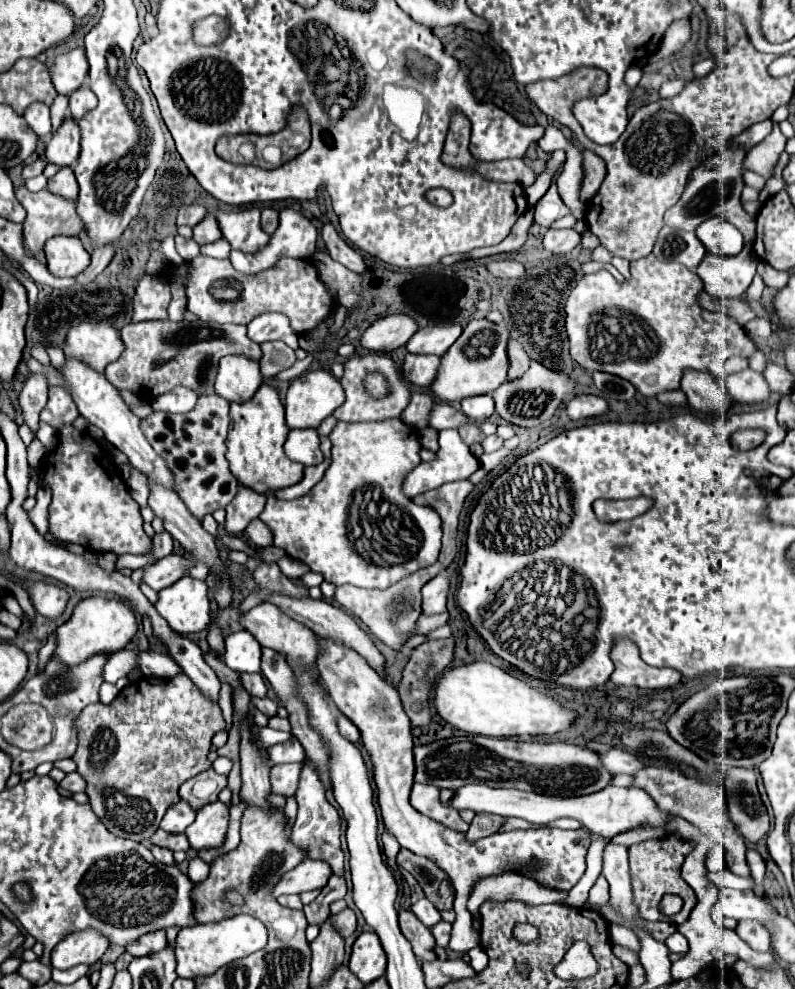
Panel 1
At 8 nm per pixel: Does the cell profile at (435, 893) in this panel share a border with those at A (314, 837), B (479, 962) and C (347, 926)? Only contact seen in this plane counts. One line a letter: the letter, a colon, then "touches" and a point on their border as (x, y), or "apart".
A: apart
B: apart
C: apart

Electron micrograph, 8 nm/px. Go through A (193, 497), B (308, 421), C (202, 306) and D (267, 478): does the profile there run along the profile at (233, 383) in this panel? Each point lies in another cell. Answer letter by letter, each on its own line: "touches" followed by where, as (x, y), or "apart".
A: touches (222, 397)
B: apart
C: apart
D: touches (251, 397)

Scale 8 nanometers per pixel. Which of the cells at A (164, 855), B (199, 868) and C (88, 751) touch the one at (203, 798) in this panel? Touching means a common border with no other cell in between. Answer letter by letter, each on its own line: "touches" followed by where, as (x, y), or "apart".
A: apart
B: apart
C: touches (190, 778)

